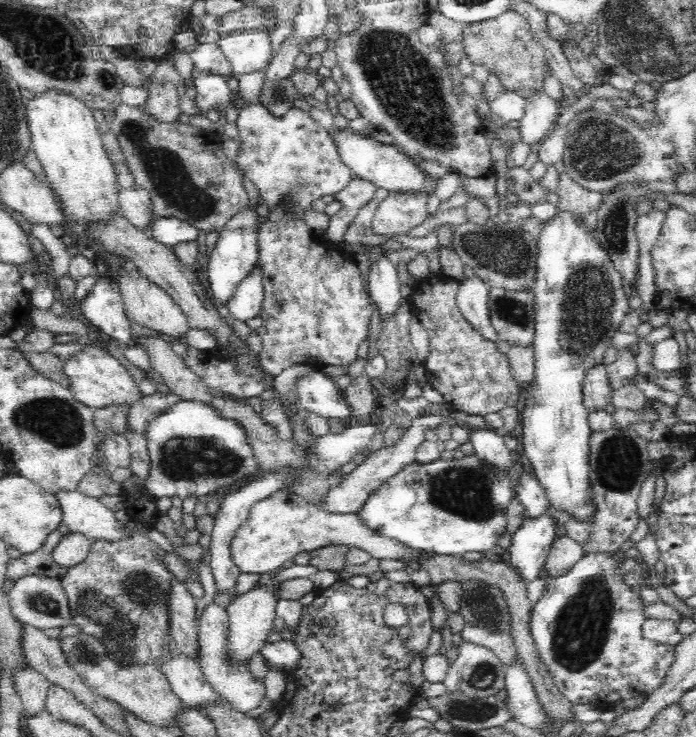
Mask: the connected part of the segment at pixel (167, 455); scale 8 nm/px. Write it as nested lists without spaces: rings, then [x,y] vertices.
[[[182,400],[176,406],[168,408],[164,414],[158,415],[148,423],[145,436],[150,456],[150,472],[146,478],[146,487],[154,497],[177,496],[184,499],[194,495],[198,499],[205,499],[208,494],[218,489],[241,484],[260,470],[248,444],[245,430],[235,422],[220,418],[211,406],[201,402]]]

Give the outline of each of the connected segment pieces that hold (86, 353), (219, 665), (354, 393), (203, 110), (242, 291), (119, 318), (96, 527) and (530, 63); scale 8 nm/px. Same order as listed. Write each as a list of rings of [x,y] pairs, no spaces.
[[[84,344],[78,354],[66,358],[63,362],[62,374],[68,379],[67,389],[70,394],[83,405],[99,409],[108,404],[136,402],[142,393],[138,384],[130,376],[126,368],[109,352]]]
[[[216,602],[206,604],[206,608],[201,612],[197,620],[198,648],[197,661],[200,663],[202,672],[206,681],[214,688],[214,691],[225,700],[228,700],[232,707],[239,712],[246,714],[260,706],[266,694],[266,686],[256,683],[250,677],[248,666],[242,668],[227,668],[225,666],[225,642],[227,626],[229,625],[229,616],[227,607]]]
[[[365,374],[353,378],[344,395],[353,424],[370,424],[370,414],[374,412],[375,407],[379,404],[370,378]]]
[[[202,73],[194,81],[195,105],[203,117],[221,119],[220,110],[231,104],[232,90],[217,74]]]
[[[257,266],[252,273],[236,288],[234,296],[228,302],[228,316],[238,322],[248,322],[250,318],[260,316],[263,307],[264,283],[262,272]]]
[[[97,278],[94,288],[81,300],[80,308],[84,317],[108,336],[109,342],[116,340],[128,346],[133,342],[132,332],[136,326],[128,318],[112,278]]]
[[[76,490],[56,492],[54,497],[62,509],[61,523],[65,524],[67,532],[79,532],[92,542],[123,537],[126,526],[118,522],[114,509],[106,507],[97,498],[90,498]]]
[[[515,11],[464,26],[462,42],[472,62],[483,64],[490,73],[494,72],[506,90],[523,94],[526,87],[542,89],[543,76],[551,70],[544,57],[543,46],[532,35],[526,19]]]

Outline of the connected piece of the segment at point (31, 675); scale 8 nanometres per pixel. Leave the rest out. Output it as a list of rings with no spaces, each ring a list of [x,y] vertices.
[[[28,664],[18,667],[14,672],[14,691],[23,703],[24,714],[38,714],[46,708],[47,692],[50,684],[42,673]]]

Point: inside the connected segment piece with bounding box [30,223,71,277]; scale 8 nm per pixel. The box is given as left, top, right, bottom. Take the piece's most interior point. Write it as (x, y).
(57, 253)

